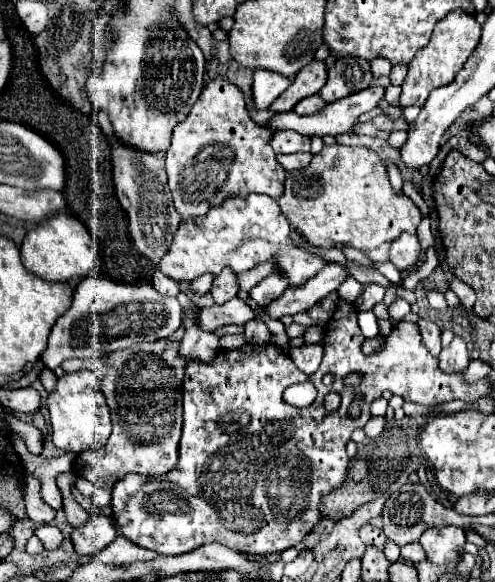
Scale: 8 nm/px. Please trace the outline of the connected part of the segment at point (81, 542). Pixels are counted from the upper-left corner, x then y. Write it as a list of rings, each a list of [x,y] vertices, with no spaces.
[[[92,513],[88,521],[72,531],[72,543],[78,555],[96,557],[116,539],[114,521],[104,513]]]

